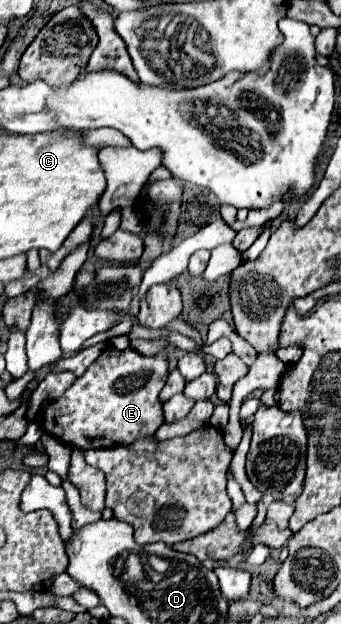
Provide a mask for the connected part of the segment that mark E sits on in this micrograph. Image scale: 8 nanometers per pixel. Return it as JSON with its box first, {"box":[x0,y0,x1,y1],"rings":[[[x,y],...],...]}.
{"box":[36,346,168,448],"rings":[[[110,346],[60,398],[52,398],[38,412],[36,422],[46,434],[72,448],[94,440],[108,440],[110,446],[132,444],[138,438],[152,436],[162,426],[164,416],[158,394],[166,378],[168,354],[164,350],[154,356],[144,356],[132,348],[120,352]]]}

